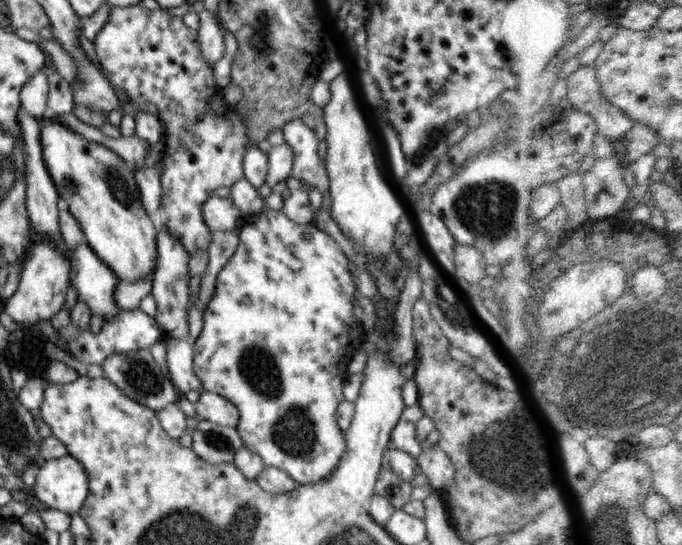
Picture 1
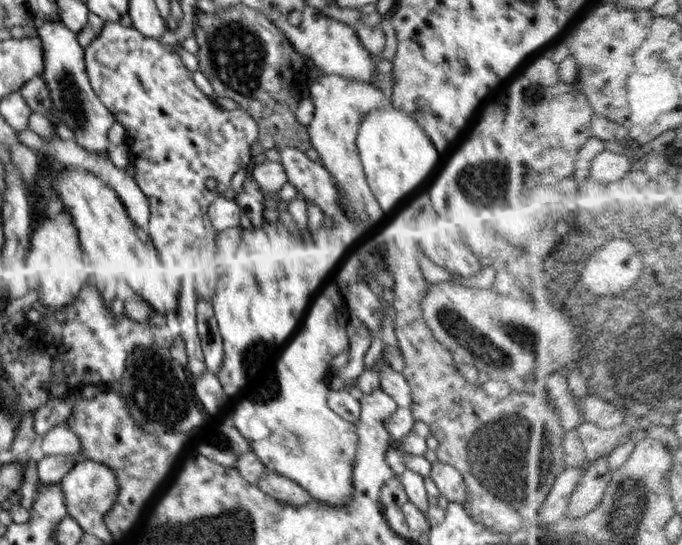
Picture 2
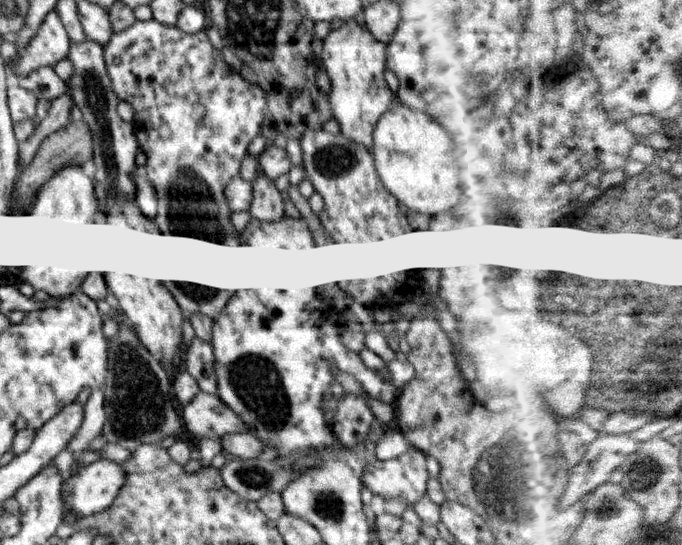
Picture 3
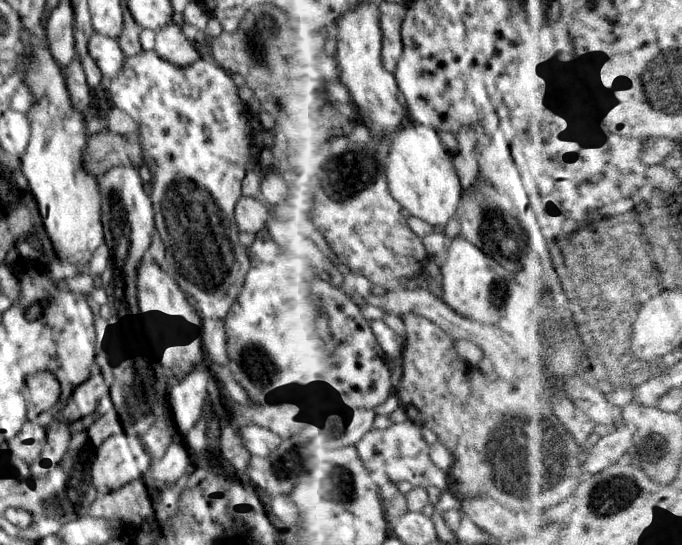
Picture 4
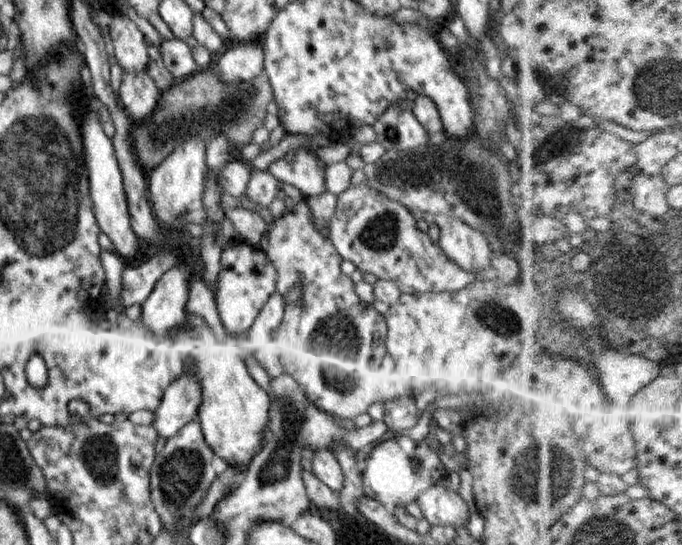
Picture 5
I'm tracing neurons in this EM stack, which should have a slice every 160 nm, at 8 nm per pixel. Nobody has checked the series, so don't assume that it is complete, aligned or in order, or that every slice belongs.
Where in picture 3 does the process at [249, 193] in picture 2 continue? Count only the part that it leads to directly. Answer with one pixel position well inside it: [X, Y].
[267, 206]

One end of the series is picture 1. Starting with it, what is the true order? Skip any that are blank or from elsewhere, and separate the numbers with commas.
1, 2, 3, 4, 5

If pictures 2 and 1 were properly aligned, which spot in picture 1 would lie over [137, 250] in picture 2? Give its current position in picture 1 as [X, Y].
[144, 238]

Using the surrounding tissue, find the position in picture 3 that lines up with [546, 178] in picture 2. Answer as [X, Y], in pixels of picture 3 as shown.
[565, 164]

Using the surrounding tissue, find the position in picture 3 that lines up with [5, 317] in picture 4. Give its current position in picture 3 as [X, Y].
[5, 328]

